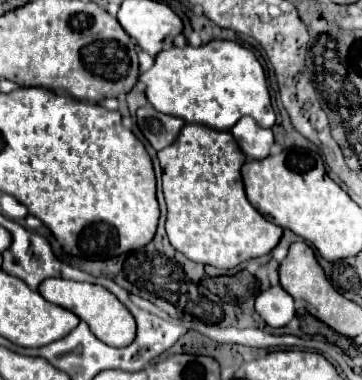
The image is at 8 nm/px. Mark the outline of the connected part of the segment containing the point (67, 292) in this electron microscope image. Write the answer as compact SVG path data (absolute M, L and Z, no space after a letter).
M47 278L39 286L39 294L45 300L59 304L61 308L67 308L73 314L77 314L83 322L89 324L91 332L101 342L105 342L109 346L129 346L129 342L133 342L135 328L137 328L133 314L127 312L127 308L107 288L97 286L97 284L89 284L89 282L75 282L75 280L65 280L65 278Z

